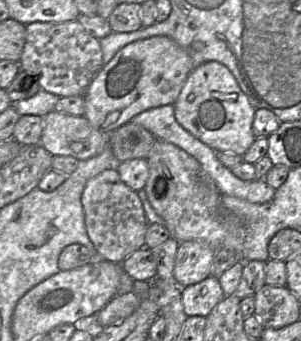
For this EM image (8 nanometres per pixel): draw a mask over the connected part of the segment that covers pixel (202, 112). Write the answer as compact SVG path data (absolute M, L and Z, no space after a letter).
M210 61L195 67L173 107L177 122L214 151L244 155L256 139L252 130L256 108L250 104L230 70L219 62Z

